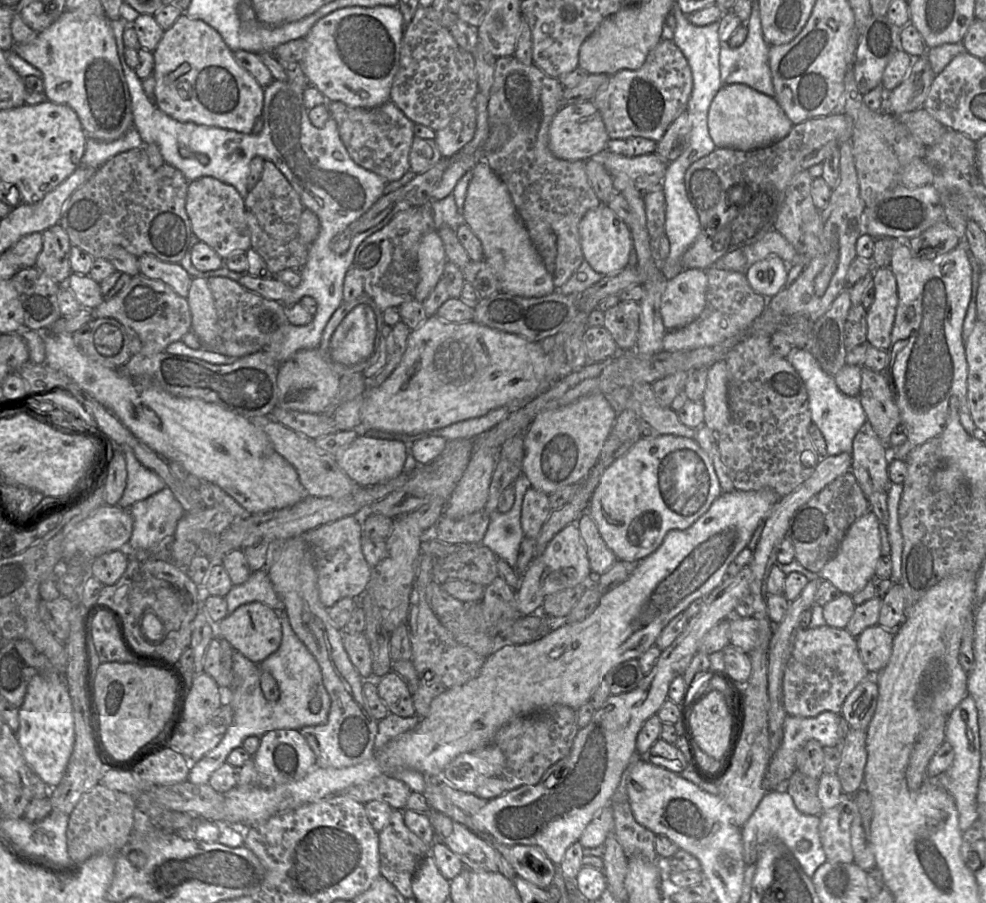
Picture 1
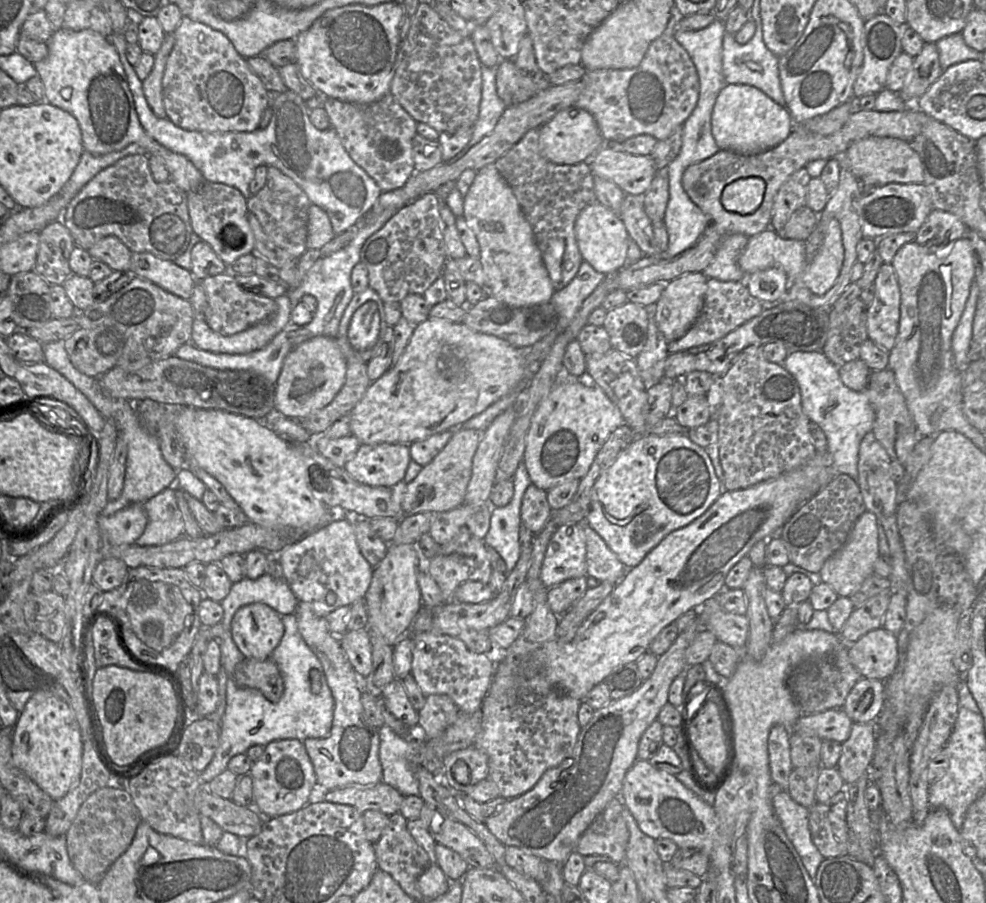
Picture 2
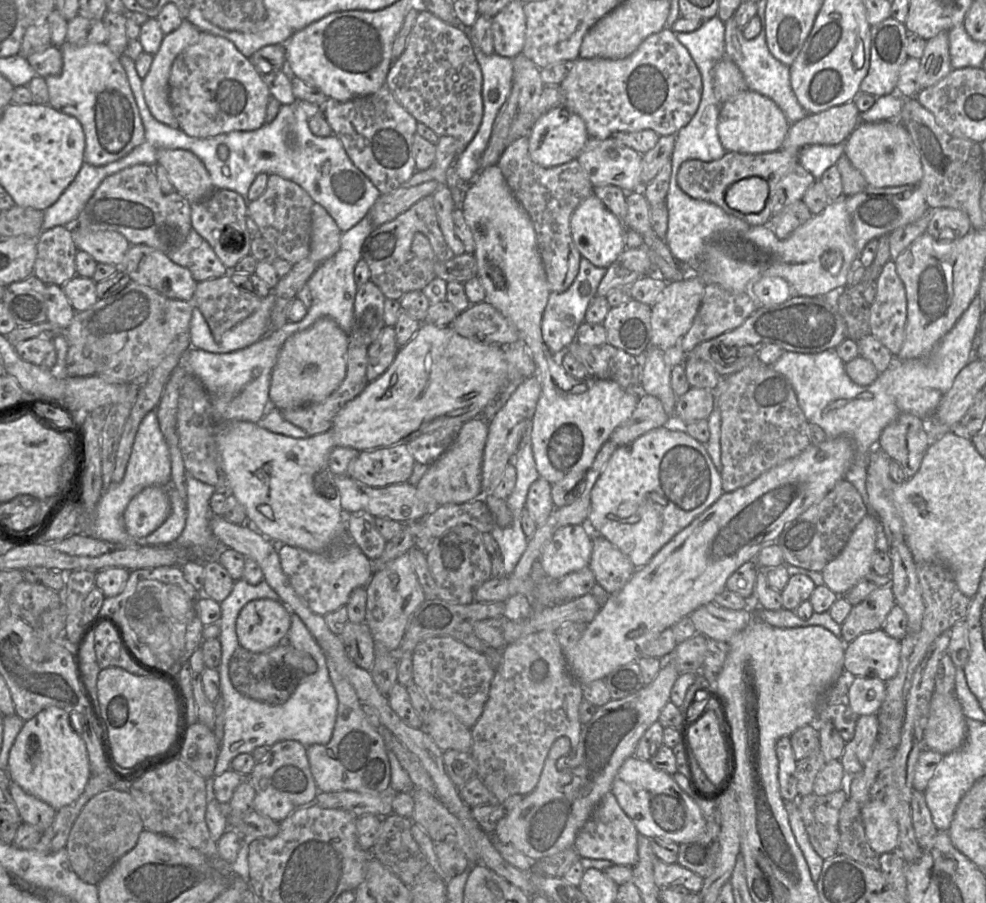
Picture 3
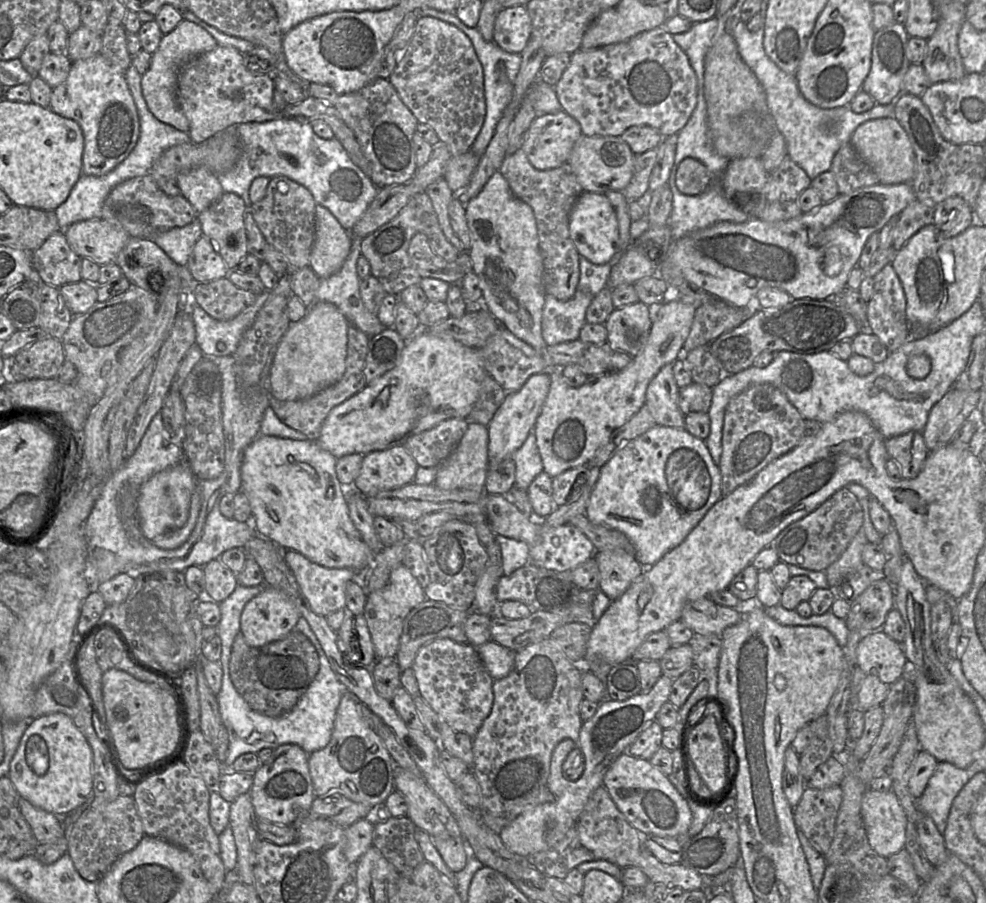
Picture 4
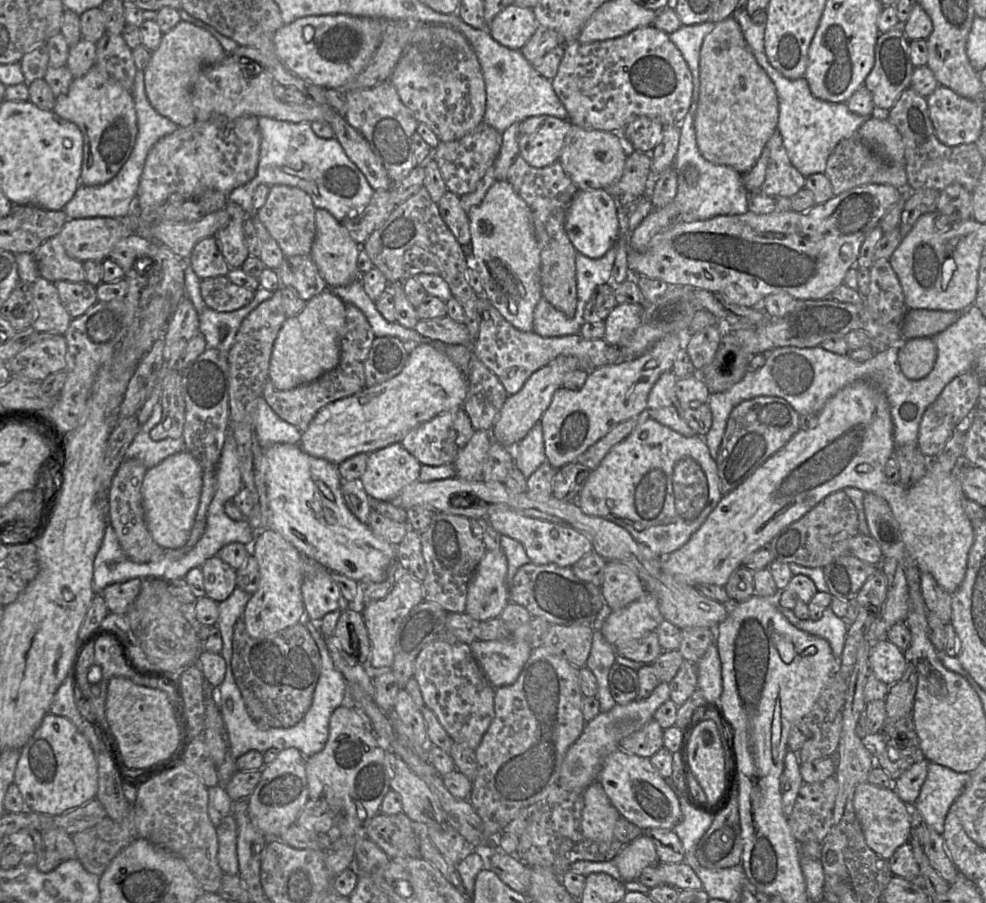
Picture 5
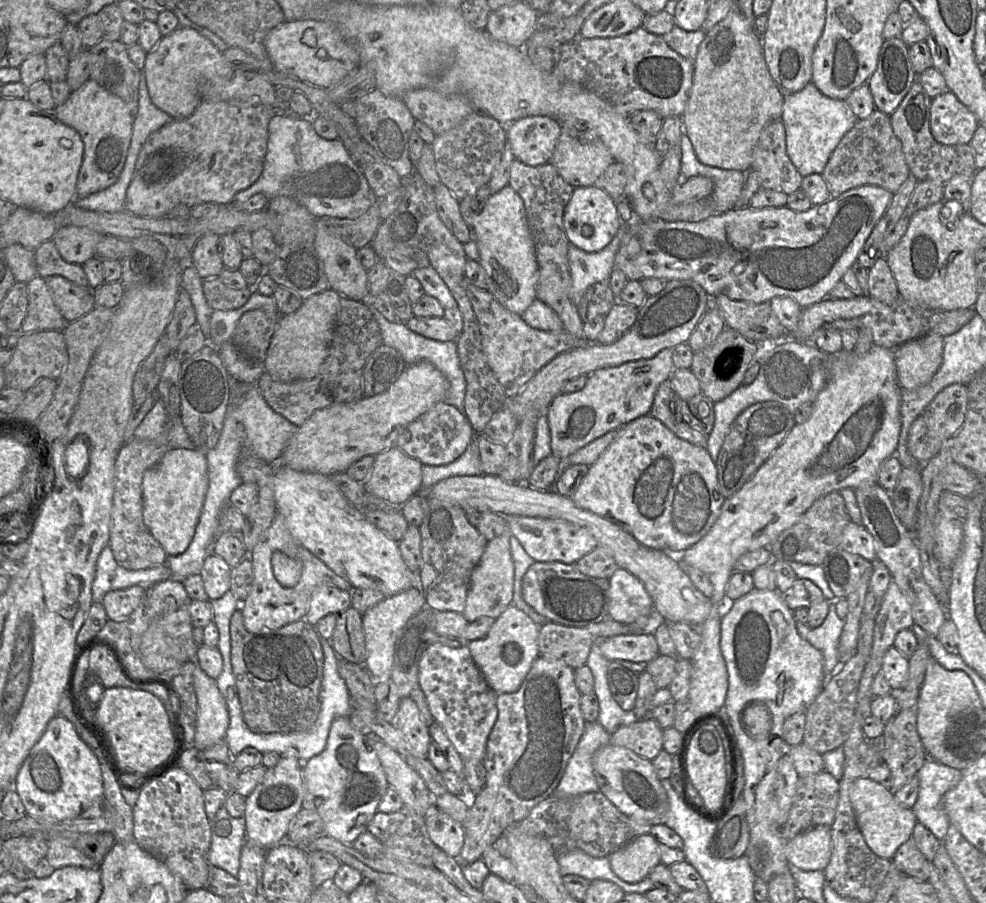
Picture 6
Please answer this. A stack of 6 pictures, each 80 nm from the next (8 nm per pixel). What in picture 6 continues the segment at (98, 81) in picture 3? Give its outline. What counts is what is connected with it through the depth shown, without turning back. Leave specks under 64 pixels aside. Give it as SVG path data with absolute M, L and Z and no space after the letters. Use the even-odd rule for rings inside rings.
M89 79L79 89L72 91L65 103L56 106L54 113L62 123L75 129L84 143L76 197L86 197L113 185L123 170L134 123L134 117L125 102Z

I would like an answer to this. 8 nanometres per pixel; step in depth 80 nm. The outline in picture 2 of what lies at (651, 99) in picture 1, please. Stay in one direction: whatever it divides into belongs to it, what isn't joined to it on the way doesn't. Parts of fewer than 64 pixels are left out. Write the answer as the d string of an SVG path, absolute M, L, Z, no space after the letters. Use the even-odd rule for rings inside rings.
M664 33L650 44L643 60L637 67L586 70L581 81L583 89L575 106L585 109L593 115L605 142L626 140L641 134L649 134L658 141L664 140L677 128L683 126L699 98L699 78L694 63L674 36Z

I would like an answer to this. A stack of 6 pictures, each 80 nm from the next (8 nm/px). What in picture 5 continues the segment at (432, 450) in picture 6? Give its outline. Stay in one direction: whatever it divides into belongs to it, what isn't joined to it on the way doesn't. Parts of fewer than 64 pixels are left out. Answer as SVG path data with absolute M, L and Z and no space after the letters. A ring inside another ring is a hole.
M463 408L443 412L408 432L400 444L414 456L421 465L441 466L453 464L458 452L473 436L474 427Z

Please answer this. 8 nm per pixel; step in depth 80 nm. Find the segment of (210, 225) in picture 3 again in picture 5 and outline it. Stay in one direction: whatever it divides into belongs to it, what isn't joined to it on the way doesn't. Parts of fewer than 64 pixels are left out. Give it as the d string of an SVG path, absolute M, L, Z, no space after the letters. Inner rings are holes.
M228 202L226 205L230 220L215 236L220 251L230 268L240 268L249 256L245 243L243 224L248 216L239 205Z

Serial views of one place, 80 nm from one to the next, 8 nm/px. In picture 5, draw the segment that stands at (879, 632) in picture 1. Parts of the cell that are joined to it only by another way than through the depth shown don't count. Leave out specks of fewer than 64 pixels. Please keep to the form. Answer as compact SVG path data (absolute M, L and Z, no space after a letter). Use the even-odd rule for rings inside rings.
M888 639L879 640L871 646L869 667L879 680L891 686L902 678L907 659L905 653Z

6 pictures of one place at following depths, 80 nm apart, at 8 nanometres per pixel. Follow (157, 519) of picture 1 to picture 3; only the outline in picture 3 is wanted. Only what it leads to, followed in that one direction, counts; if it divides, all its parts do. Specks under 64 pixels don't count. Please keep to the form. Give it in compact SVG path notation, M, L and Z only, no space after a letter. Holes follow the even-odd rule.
M168 490L171 512L164 523L143 539L149 546L169 546L175 544L182 534L187 519L187 491L186 499L182 499L177 491Z

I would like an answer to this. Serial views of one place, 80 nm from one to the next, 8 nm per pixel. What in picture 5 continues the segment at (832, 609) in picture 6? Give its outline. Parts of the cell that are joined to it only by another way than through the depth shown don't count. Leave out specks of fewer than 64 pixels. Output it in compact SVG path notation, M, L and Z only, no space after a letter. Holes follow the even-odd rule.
M778 604L781 613L799 630L828 641L834 657L840 661L848 633L848 623L845 619L836 616L829 605L819 620L799 619L794 611Z

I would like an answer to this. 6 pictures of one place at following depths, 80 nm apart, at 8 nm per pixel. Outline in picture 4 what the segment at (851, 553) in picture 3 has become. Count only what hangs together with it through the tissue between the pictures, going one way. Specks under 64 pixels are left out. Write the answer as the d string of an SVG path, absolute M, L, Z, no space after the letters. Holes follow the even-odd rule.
M862 526L842 555L825 570L830 589L840 584L847 575L864 565L862 550L867 542L868 540Z

